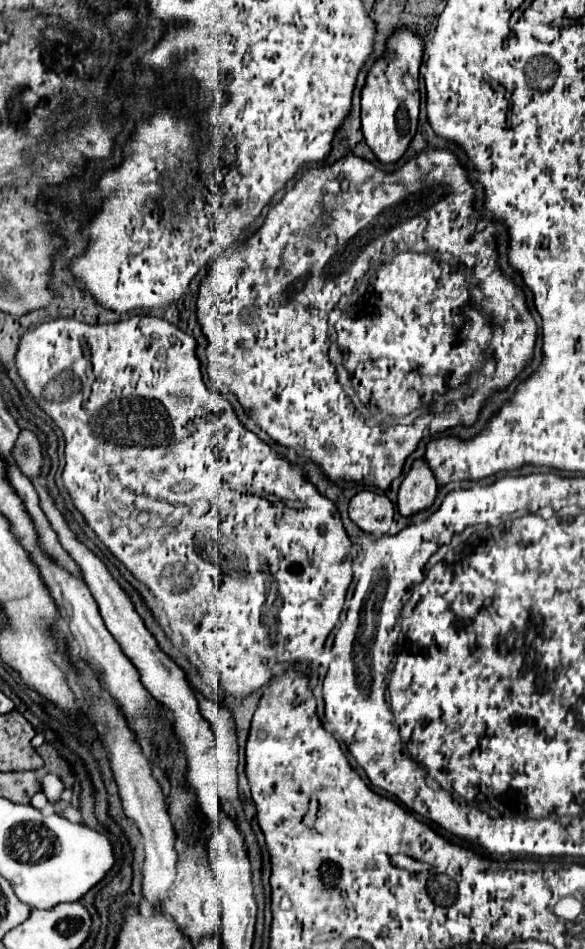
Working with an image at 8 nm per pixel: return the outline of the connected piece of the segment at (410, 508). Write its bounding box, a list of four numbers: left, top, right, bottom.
[397,458,437,516]

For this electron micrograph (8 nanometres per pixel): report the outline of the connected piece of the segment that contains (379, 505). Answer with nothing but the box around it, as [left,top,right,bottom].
[349,490,393,534]

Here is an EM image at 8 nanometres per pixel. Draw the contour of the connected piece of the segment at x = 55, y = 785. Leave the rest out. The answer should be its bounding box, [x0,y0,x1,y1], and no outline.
[39,772,63,802]

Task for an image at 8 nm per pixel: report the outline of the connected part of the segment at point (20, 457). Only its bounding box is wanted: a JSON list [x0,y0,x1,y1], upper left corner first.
[15,430,41,480]

